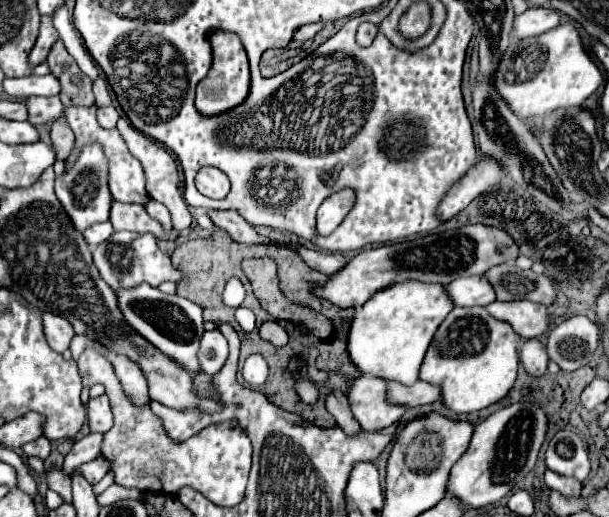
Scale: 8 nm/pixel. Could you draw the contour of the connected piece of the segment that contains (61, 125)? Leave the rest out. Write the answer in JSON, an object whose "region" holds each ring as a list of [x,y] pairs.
{"region":[[[56,120],[52,124],[52,130],[50,130],[50,136],[52,136],[52,144],[54,144],[54,150],[58,154],[58,160],[66,160],[74,148],[74,132],[70,130],[70,126],[64,122],[64,120]]]}

